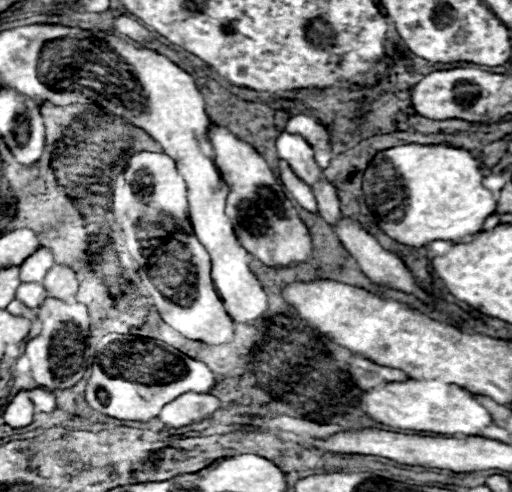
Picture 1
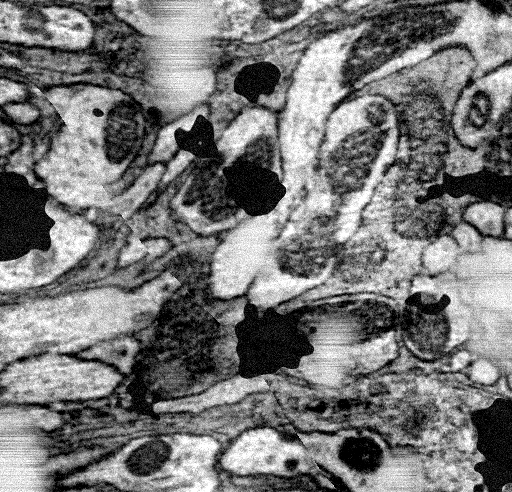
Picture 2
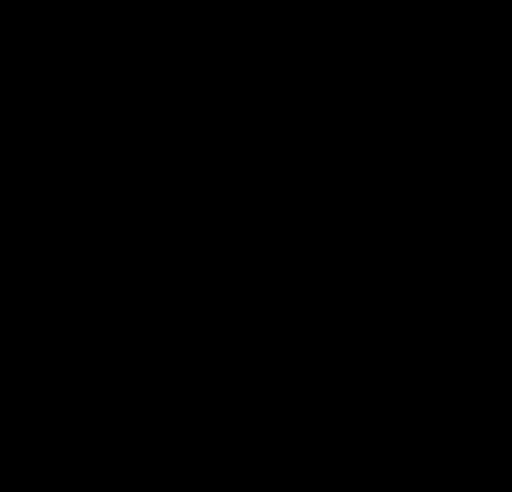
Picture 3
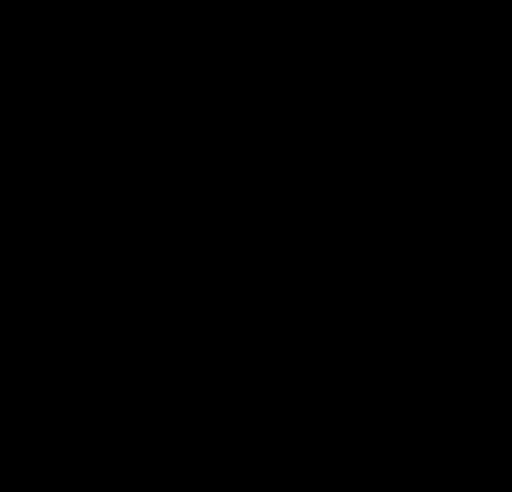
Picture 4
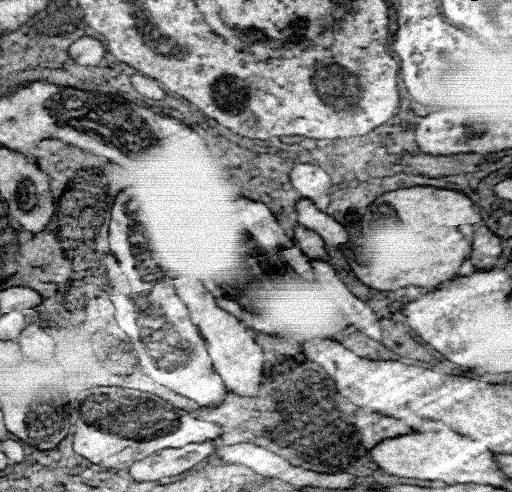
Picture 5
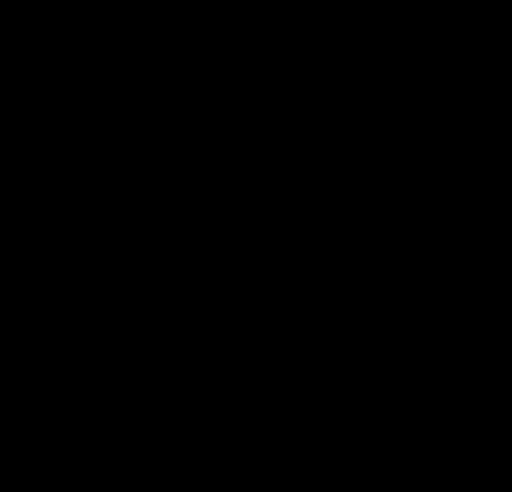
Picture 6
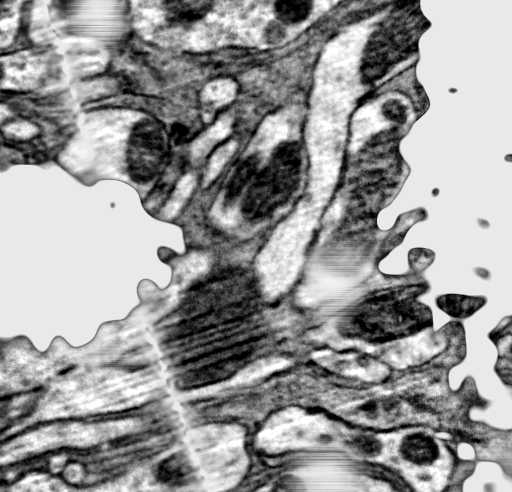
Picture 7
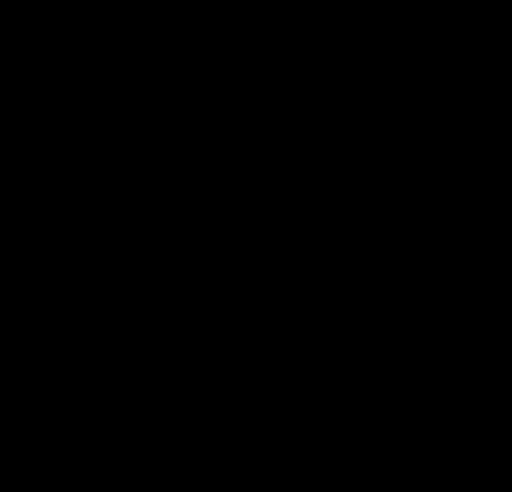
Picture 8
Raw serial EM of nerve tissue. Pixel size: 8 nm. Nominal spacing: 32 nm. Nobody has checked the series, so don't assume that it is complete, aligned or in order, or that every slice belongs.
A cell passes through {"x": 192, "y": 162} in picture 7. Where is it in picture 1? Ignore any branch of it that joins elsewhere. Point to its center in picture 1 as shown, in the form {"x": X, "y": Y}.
{"x": 292, "y": 147}

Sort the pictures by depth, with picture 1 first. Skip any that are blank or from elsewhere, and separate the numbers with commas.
1, 7, 5, 2

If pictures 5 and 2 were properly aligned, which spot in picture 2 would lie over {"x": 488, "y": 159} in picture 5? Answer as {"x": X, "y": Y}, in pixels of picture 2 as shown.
{"x": 20, "y": 54}

